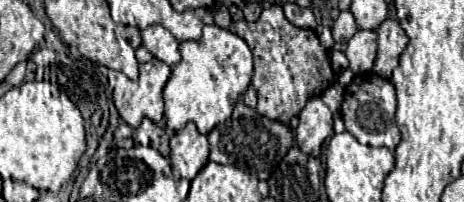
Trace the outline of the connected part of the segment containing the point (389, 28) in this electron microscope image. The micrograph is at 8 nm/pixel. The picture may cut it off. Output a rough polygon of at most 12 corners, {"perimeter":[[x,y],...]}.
{"perimeter":[[384,20],[372,72],[390,78],[408,36],[398,20]]}

